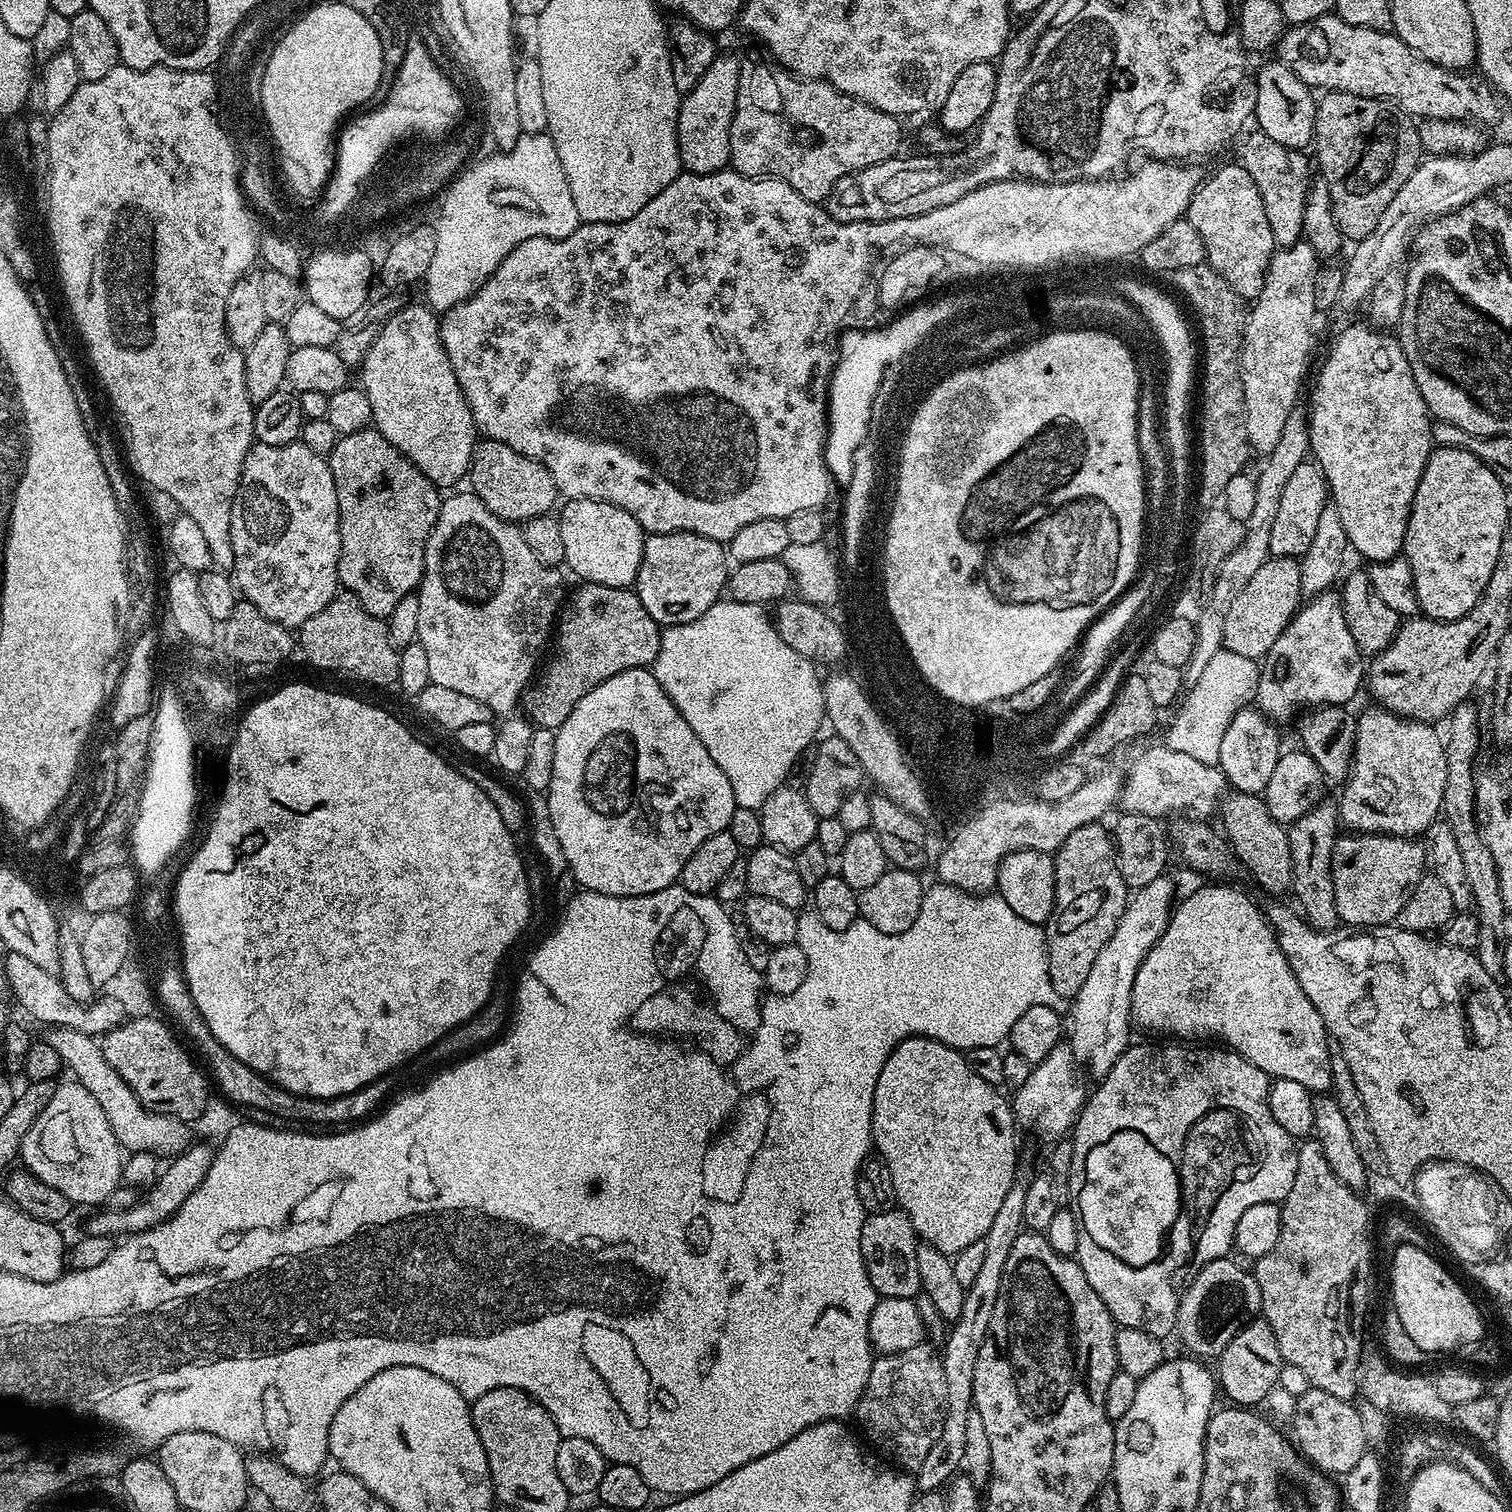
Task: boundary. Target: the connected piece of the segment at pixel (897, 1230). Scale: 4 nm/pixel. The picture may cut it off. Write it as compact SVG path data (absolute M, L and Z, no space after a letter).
M889 1210L865 1215L860 1235L860 1249L866 1266L866 1274L870 1278L870 1286L874 1286L877 1297L911 1300L921 1295L917 1247L916 1231L912 1229L911 1222L903 1212Z

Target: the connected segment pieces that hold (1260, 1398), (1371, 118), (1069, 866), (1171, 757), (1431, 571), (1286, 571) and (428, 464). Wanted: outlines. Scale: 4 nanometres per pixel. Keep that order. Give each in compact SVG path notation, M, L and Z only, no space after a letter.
M1257 1318L1243 1328L1222 1350L1218 1357L1217 1368L1218 1388L1221 1393L1229 1396L1231 1403L1236 1406L1260 1406L1267 1401L1270 1390L1278 1387L1282 1361L1278 1342L1274 1342L1274 1332L1262 1318Z
M1328 90L1319 97L1316 106L1316 135L1314 137L1316 160L1320 163L1320 172L1318 172L1318 176L1319 179L1323 180L1324 185L1328 187L1334 222L1338 222L1338 230L1345 241L1351 240L1351 242L1357 242L1366 238L1368 234L1373 232L1378 226L1378 222L1382 218L1386 206L1390 206L1390 198L1394 198L1394 194L1398 194L1398 190L1402 190L1402 182L1406 182L1406 178L1410 178L1410 174L1414 174L1416 165L1419 164L1422 159L1420 136L1413 117L1409 116L1407 112L1401 110L1399 107L1396 107L1397 109L1392 107L1396 106L1393 106L1389 101L1383 98L1359 96L1358 94L1350 94L1349 92L1334 92Z
M1097 822L1074 830L1074 834L1064 839L1054 853L1054 906L1047 924L1043 925L1044 951L1048 953L1048 977L1061 998L1071 998L1078 994L1078 990L1082 990L1082 984L1094 966L1094 958L1098 958L1102 946L1106 946L1110 934L1114 934L1128 905L1130 889L1126 882L1122 882L1122 870L1118 870L1114 836L1104 826Z
M1166 746L1148 748L1132 764L1132 773L1122 788L1123 799L1133 800L1135 811L1145 812L1148 816L1164 818L1167 812L1172 814L1191 814L1196 818L1208 818L1208 815L1217 811L1218 805L1226 792L1224 773L1214 764L1203 764L1190 754L1182 754L1178 750L1170 750Z
M1433 447L1412 499L1402 549L1403 559L1408 561L1412 571L1420 612L1427 619L1462 618L1484 595L1495 563L1498 562L1503 527L1506 526L1507 512L1510 509L1508 496L1504 492L1507 492L1506 485L1498 479L1495 471L1483 464L1474 453L1467 452L1465 448Z
M1277 556L1262 562L1262 567L1246 582L1238 598L1230 602L1226 626L1222 630L1223 651L1242 654L1242 658L1260 662L1278 642L1282 630L1296 615L1301 605L1300 560L1294 556Z
M423 303L412 304L409 308L401 308L389 315L383 322L384 329L375 333L375 340L369 346L362 363L364 393L370 398L372 424L377 432L381 432L414 466L418 468L441 490L447 490L451 484L469 475L472 457L478 447L478 429L470 406L464 400L464 391L460 389L458 378L454 374L454 366L450 366L450 358L444 349L440 337L440 320L433 309Z

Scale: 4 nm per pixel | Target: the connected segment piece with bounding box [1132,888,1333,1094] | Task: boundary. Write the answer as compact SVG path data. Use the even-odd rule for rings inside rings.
M1200 888L1197 892L1190 893L1184 901L1182 900L1175 905L1172 915L1169 916L1166 930L1156 939L1154 946L1146 954L1142 966L1138 966L1132 991L1132 1018L1135 1027L1145 1028L1148 1032L1161 1032L1164 1035L1161 1037L1175 1038L1180 1042L1219 1042L1231 1051L1237 1052L1242 1058L1254 1062L1254 1066L1258 1066L1258 1070L1265 1072L1269 1078L1298 1082L1313 1094L1327 1093L1333 1087L1328 1031L1318 1010L1314 1010L1314 1002L1310 1002L1302 986L1298 986L1298 978L1294 978L1294 970L1290 970L1290 962L1282 954L1276 941L1276 933L1265 920L1261 905L1259 903L1256 905L1254 901L1234 888Z

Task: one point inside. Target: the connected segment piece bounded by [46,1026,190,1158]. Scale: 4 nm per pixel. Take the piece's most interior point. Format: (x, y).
(137, 1128)

